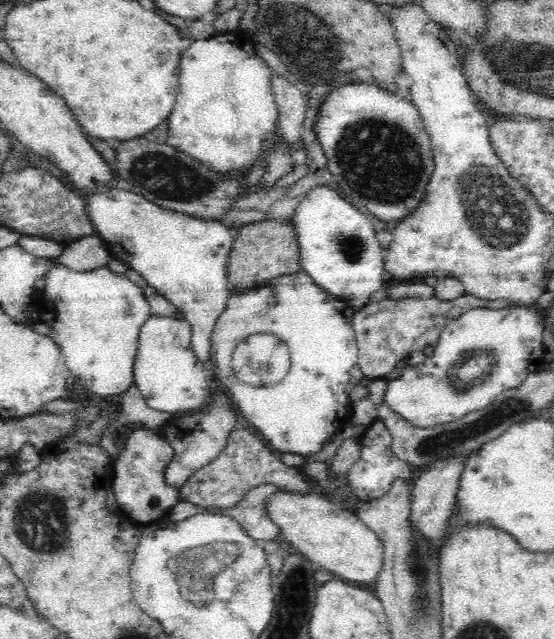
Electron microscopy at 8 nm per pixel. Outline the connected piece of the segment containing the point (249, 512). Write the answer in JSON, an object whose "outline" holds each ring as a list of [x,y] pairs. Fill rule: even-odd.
{"outline":[[[263,484],[251,490],[238,506],[221,509],[222,514],[234,518],[259,543],[274,540],[281,534],[280,527],[271,520],[267,511],[267,502],[272,495],[281,490],[276,485]]]}

